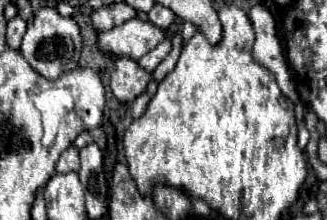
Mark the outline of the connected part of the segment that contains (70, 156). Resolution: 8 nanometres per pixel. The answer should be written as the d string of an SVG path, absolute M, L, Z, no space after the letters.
M69 147L57 161L57 173L67 173L67 171L79 171L79 153L75 147Z

